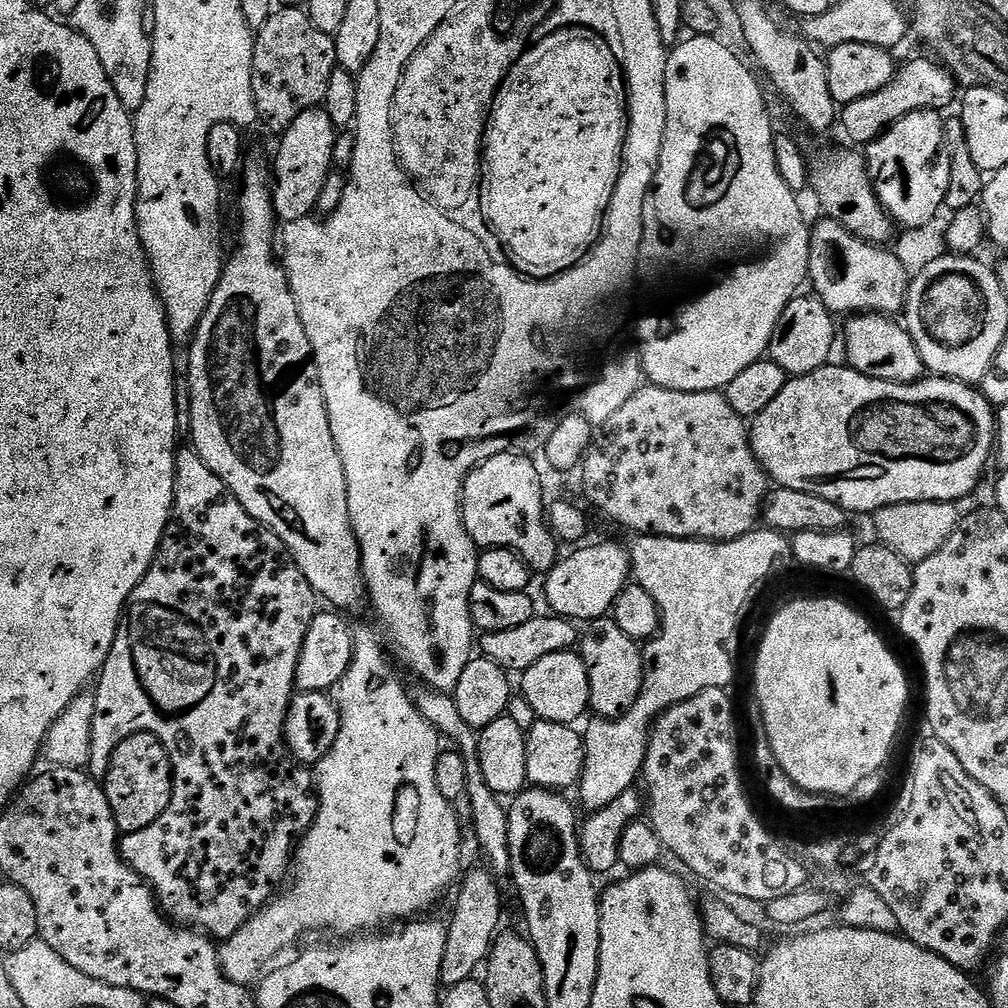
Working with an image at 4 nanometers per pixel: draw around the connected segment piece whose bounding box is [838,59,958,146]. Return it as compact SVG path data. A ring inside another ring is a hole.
M912 60L909 64L901 63L891 82L882 86L882 90L874 94L866 94L866 98L858 98L854 102L843 105L838 116L839 127L844 127L845 134L854 143L867 146L879 138L887 128L892 127L894 122L906 118L906 114L927 108L944 110L944 107L956 96L958 81L943 63L932 60Z

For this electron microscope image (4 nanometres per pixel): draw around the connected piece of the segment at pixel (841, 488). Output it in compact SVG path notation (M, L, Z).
M825 366L805 376L791 377L782 394L778 394L778 398L774 398L774 402L770 402L770 406L766 406L766 410L762 410L751 421L750 435L754 454L765 472L779 487L802 490L806 494L818 494L826 498L826 502L842 506L849 514L855 512L874 514L878 509L891 504L909 504L919 500L960 502L963 496L970 495L979 486L980 479L984 476L984 467L993 459L996 446L996 412L983 392L973 385L963 384L961 380L921 378L914 384L895 384L889 380L875 380L866 374L855 372L851 366L832 367Z

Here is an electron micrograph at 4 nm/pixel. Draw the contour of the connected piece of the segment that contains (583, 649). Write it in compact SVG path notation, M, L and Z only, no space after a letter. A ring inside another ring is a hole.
M594 620L583 629L578 640L578 651L584 660L590 682L591 711L600 718L615 718L626 714L640 697L644 681L644 654L641 645L626 634L615 620Z

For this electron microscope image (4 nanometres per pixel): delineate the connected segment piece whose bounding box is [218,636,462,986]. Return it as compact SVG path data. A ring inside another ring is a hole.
M364 636L361 640L359 637L355 641L350 670L346 670L344 677L336 683L335 688L331 689L330 695L336 701L340 711L338 742L334 742L330 754L326 754L326 758L322 758L314 766L314 786L318 791L318 807L314 822L300 837L300 842L296 845L294 867L290 872L291 883L279 894L273 896L264 907L258 909L246 922L246 926L242 926L242 930L238 930L238 934L223 941L218 948L220 969L224 971L224 976L230 978L230 982L235 984L251 985L251 980L255 981L261 975L260 967L263 964L270 963L279 952L286 951L299 936L304 936L307 932L337 932L340 935L337 937L352 938L357 934L368 934L373 930L395 925L397 922L411 921L413 918L427 913L424 912L427 908L434 907L443 898L444 891L452 883L452 887L457 883L462 872L462 867L460 868L460 856L462 857L460 819L456 816L453 801L442 798L442 793L438 791L438 782L434 782L434 766L442 751L442 737L430 722L426 722L426 718L422 718L422 714L412 702L409 689L404 689L404 684L396 677L396 672L392 669L392 664L388 661L383 646L374 637Z

